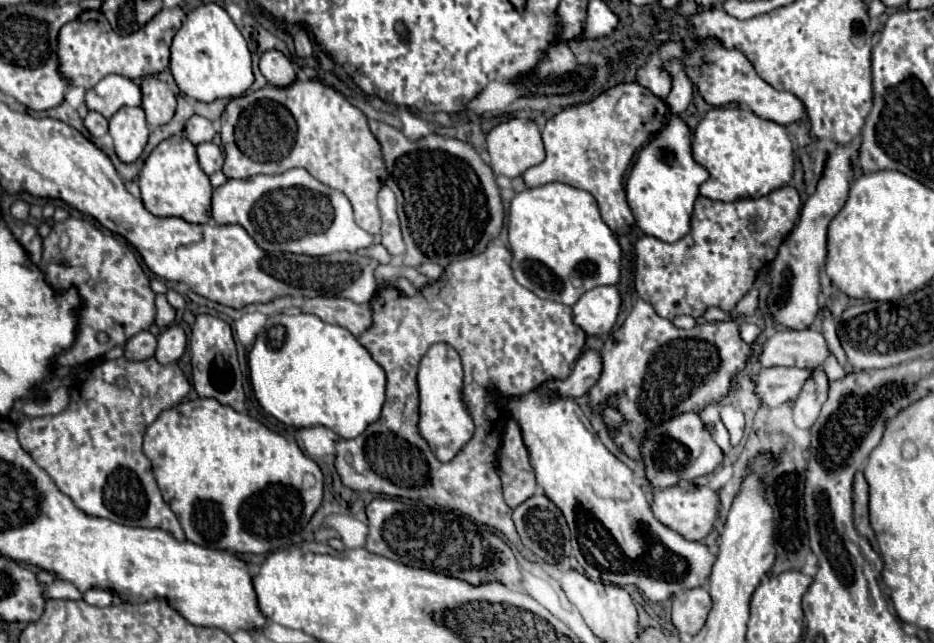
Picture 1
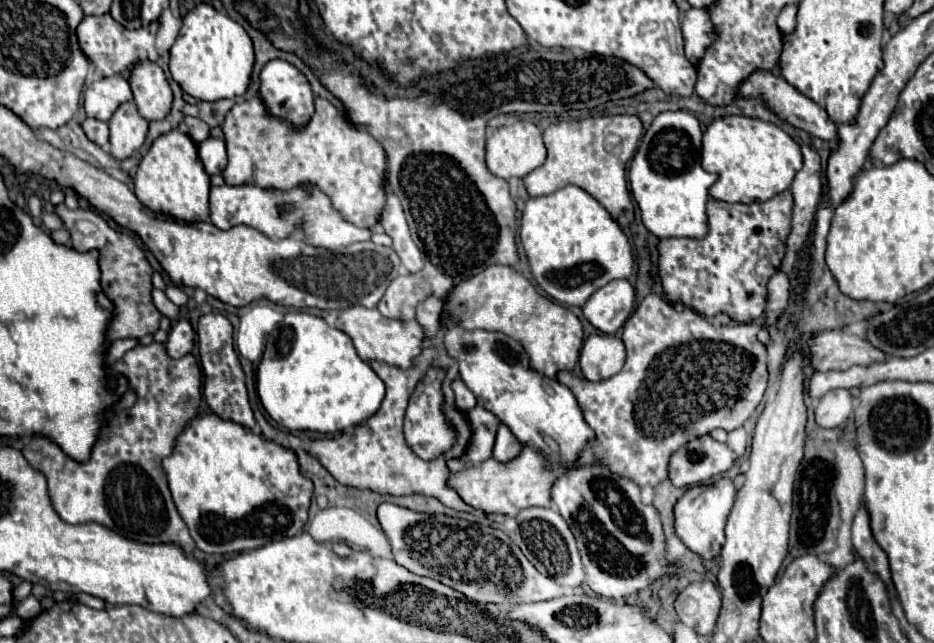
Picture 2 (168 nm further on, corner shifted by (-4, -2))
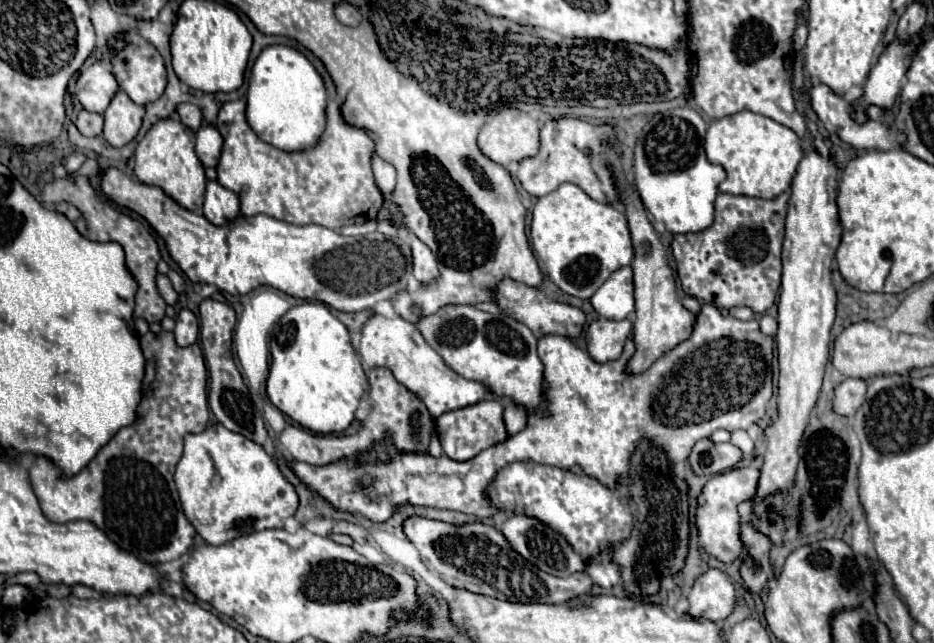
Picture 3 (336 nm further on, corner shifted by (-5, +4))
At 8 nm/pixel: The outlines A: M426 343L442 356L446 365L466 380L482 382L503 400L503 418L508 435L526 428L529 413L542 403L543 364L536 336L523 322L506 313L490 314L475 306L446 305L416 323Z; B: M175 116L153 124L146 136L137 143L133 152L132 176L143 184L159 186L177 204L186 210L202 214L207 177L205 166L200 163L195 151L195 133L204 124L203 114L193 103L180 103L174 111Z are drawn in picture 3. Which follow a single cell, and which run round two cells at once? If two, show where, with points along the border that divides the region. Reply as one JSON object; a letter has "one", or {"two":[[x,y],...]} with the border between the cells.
{"A":{"two":[[503,400],[505,398],[511,399],[530,411]]},"B":{"two":[[175,117],[185,124],[194,133]]}}

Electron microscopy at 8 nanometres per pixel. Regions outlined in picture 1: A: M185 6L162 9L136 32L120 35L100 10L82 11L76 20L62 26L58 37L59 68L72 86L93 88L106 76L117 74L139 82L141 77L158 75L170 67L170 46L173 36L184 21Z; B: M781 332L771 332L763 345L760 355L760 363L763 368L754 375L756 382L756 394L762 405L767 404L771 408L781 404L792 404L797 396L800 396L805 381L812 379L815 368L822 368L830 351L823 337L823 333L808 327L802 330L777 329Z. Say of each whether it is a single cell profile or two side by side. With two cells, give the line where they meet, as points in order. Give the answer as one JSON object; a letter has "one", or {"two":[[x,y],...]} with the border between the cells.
{"A":"one","B":{"two":[[763,367],[781,365],[811,369]]}}

